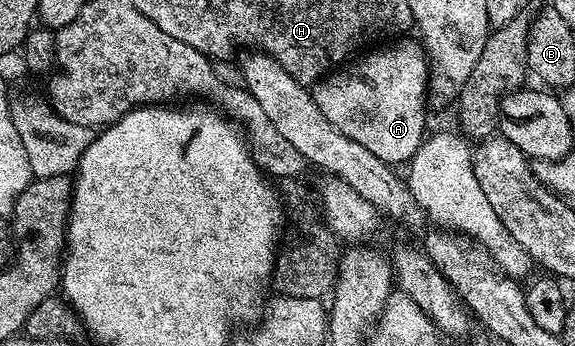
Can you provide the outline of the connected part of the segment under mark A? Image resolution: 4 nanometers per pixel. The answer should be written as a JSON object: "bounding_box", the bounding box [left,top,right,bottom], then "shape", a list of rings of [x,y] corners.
{"bounding_box":[313,38,429,166],"shape":[[[399,38],[386,46],[376,47],[363,54],[368,56],[360,55],[355,58],[360,60],[352,59],[343,66],[348,68],[324,76],[313,88],[317,110],[329,118],[337,131],[345,134],[345,138],[353,138],[353,142],[361,142],[369,154],[377,154],[381,162],[392,166],[403,166],[410,162],[425,139],[423,123],[427,120],[427,112],[423,109],[423,100],[425,104],[429,96],[429,61],[422,43],[418,39],[411,39]]]}

